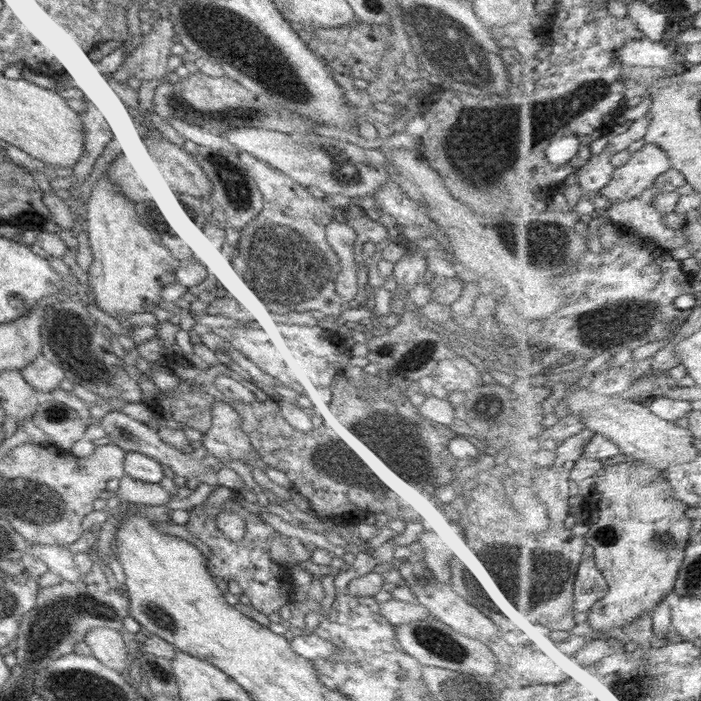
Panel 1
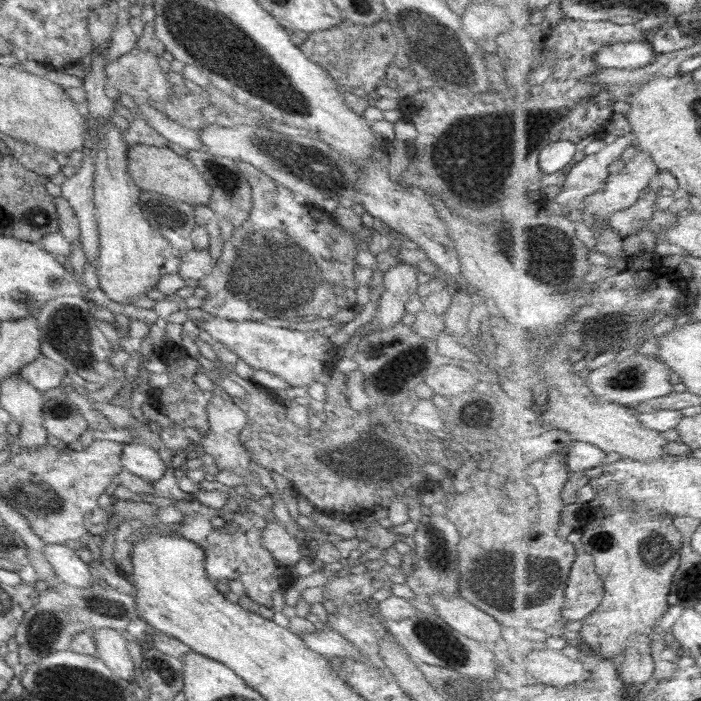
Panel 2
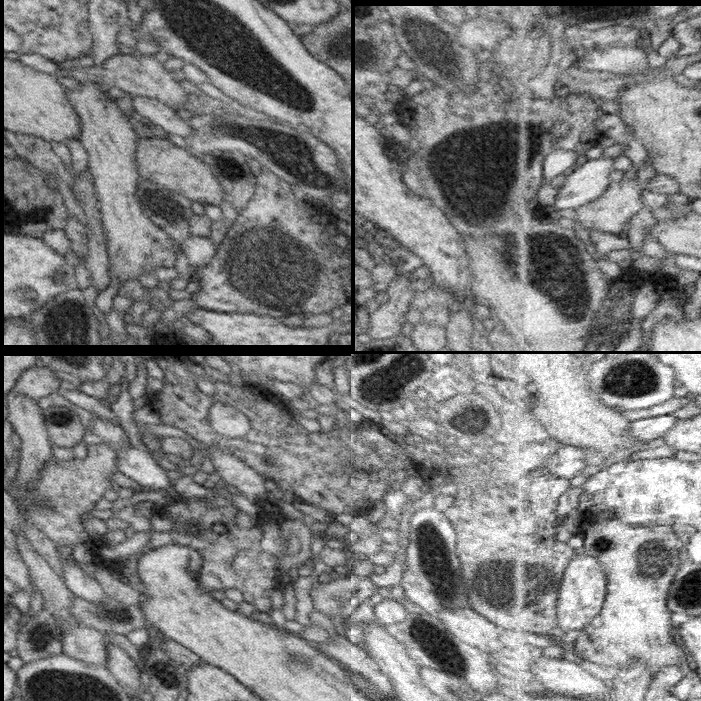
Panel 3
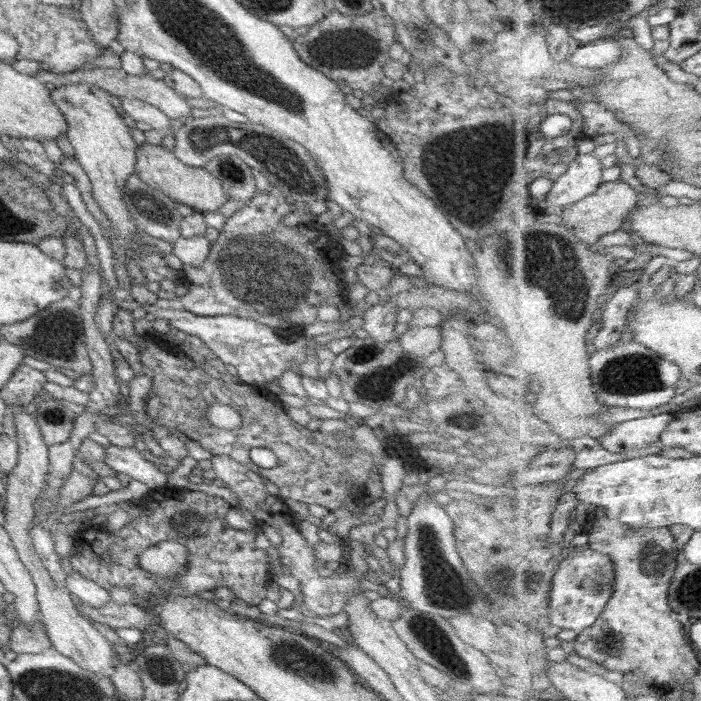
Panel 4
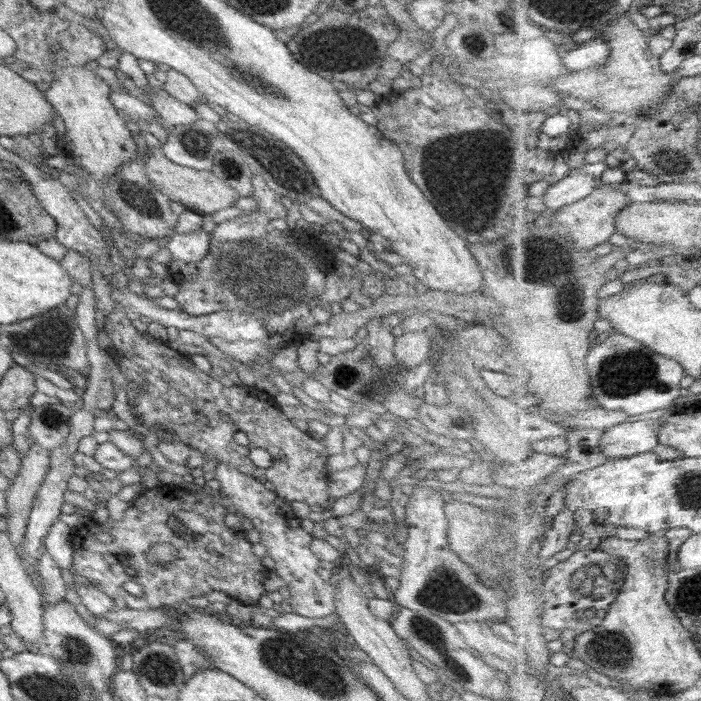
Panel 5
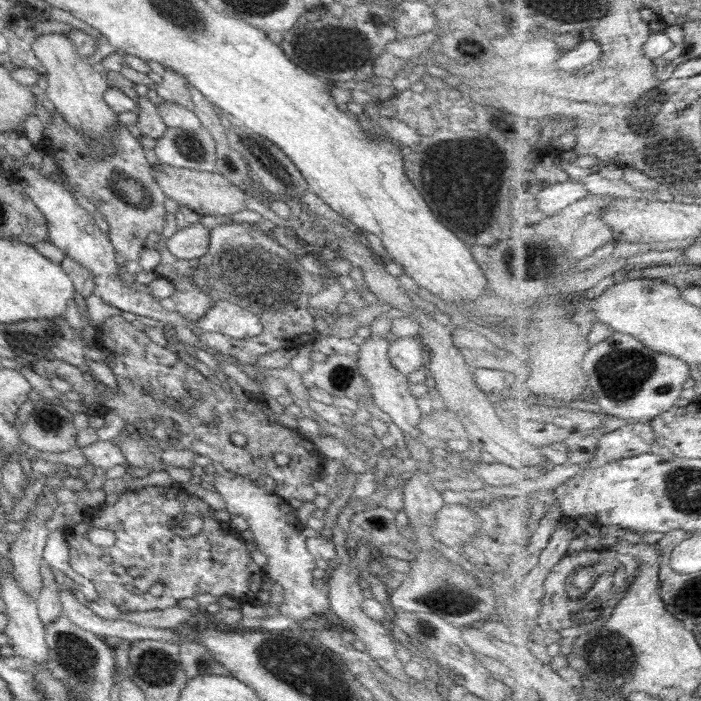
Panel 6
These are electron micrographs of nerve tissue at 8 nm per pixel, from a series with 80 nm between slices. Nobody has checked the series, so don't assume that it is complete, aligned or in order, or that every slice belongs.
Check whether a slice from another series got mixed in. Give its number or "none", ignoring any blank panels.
none

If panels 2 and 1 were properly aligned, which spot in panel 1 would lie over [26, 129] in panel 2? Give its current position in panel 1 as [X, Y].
[19, 135]

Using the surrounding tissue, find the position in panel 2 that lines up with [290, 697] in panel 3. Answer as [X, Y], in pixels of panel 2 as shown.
[287, 692]

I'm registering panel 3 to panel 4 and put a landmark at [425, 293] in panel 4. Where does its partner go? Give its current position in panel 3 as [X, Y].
[429, 298]

